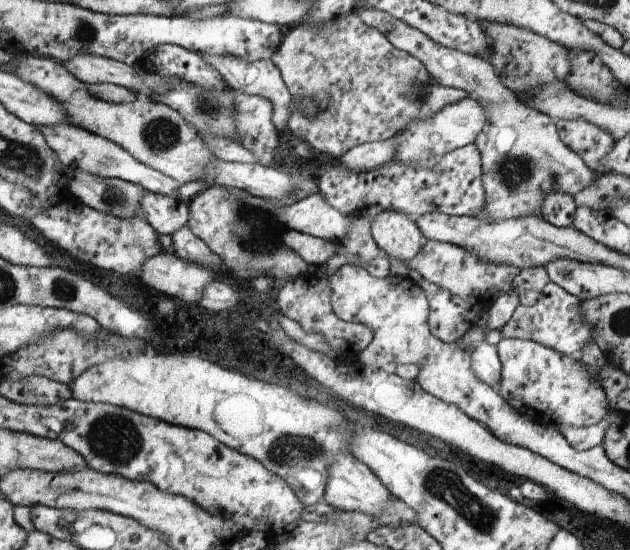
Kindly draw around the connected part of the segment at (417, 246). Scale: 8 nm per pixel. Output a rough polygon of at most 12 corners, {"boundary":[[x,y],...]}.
{"boundary":[[377,214],[372,247],[405,263],[429,242],[414,218]]}

